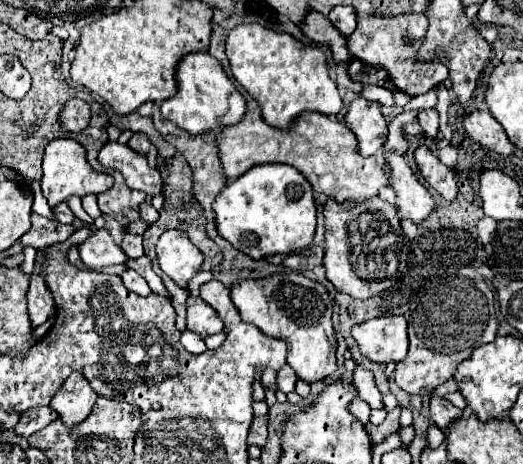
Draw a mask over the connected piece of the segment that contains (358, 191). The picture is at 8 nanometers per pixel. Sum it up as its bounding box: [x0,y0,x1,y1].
[216,108,388,202]

